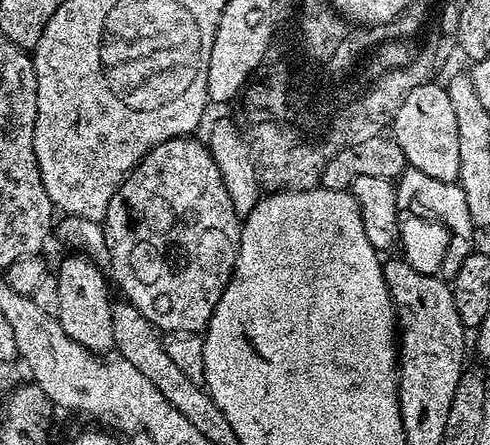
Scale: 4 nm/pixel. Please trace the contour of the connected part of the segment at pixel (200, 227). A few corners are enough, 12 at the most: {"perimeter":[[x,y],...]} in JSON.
{"perimeter":[[206,143],[140,158],[101,225],[160,333],[202,333],[241,218]]}

